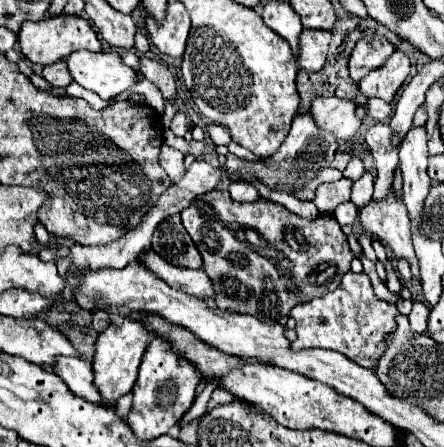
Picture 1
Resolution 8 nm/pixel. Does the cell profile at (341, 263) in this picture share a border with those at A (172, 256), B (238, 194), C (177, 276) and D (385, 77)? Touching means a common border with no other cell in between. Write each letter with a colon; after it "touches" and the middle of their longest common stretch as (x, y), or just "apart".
A: touches (192, 240)
B: touches (241, 201)
C: touches (212, 282)
D: apart

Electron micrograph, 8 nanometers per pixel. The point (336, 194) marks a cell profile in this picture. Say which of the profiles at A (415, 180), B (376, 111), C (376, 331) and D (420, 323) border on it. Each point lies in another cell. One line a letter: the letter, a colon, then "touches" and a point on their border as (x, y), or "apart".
A: apart
B: apart
C: apart
D: apart

